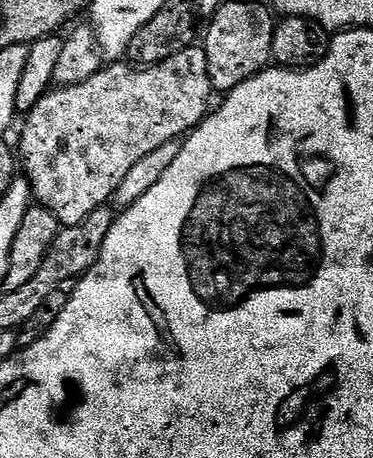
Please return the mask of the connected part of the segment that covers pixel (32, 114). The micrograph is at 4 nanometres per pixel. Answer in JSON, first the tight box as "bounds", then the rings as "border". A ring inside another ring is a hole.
{"bounds":[18,47,213,226],"border":[[[200,47],[183,49],[178,51],[178,55],[174,55],[157,65],[149,65],[147,67],[133,67],[128,63],[108,63],[103,68],[100,68],[96,74],[86,79],[85,82],[53,88],[45,93],[42,99],[38,99],[36,106],[23,118],[24,130],[20,133],[18,157],[22,162],[23,176],[32,187],[33,198],[43,205],[45,209],[49,209],[60,220],[61,226],[82,223],[82,219],[86,219],[86,215],[90,215],[90,211],[105,208],[115,198],[118,191],[118,183],[122,183],[122,179],[126,179],[126,175],[130,175],[130,170],[146,155],[150,155],[150,151],[155,151],[156,148],[162,147],[162,143],[170,143],[191,133],[208,116],[210,112],[208,96],[213,96],[213,93],[210,75],[206,67],[206,55],[203,48]]]}

